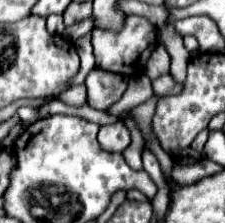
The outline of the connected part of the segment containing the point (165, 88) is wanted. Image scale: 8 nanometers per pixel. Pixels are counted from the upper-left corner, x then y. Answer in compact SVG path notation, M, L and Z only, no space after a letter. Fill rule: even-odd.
M161 75L153 81L153 91L157 97L167 97L167 95L177 95L183 91L183 83L177 83L173 75Z

